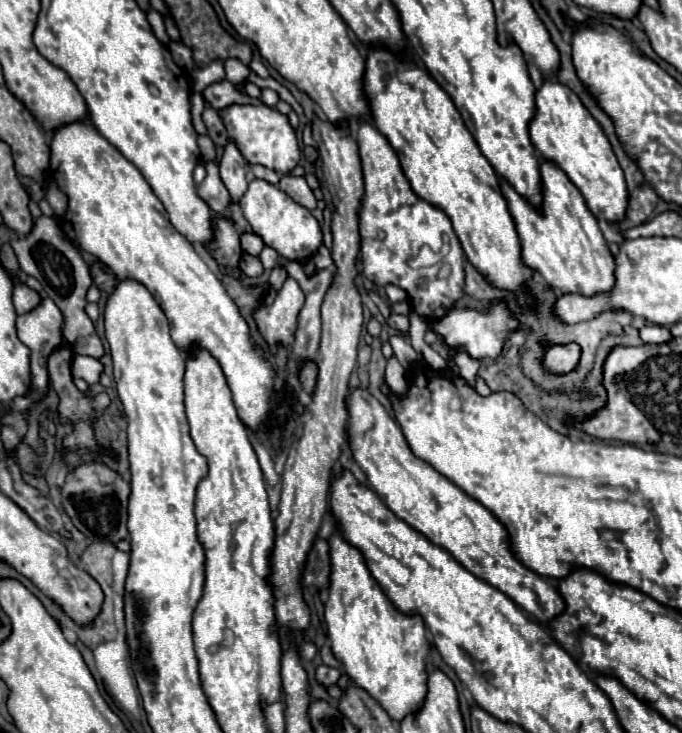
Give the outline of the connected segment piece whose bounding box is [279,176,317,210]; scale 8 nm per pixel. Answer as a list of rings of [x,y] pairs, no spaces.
[[[281,176],[281,182],[279,182],[279,188],[289,194],[297,204],[309,208],[309,210],[315,210],[317,208],[317,200],[313,196],[313,190],[307,186],[305,178],[295,178],[295,176]]]

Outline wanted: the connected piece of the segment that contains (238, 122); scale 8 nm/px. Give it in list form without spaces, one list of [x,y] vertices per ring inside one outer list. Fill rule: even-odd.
[[[231,104],[225,110],[221,110],[221,120],[227,128],[229,140],[235,142],[235,146],[249,164],[261,164],[265,168],[275,170],[277,174],[289,174],[297,166],[299,144],[287,116],[283,116],[281,112],[265,104]]]

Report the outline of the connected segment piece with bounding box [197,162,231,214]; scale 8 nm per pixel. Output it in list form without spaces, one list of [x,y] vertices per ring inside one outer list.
[[[205,162],[205,170],[207,170],[207,176],[199,184],[197,194],[209,204],[209,208],[213,212],[219,214],[219,212],[223,212],[231,204],[231,198],[229,198],[229,192],[225,188],[225,184],[219,178],[217,164],[215,162]]]

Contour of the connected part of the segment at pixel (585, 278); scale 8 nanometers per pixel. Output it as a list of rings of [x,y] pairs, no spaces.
[[[543,160],[541,166],[541,194],[543,204],[535,208],[527,198],[515,192],[515,188],[501,178],[501,192],[507,200],[509,214],[515,220],[515,228],[521,240],[523,262],[539,272],[549,286],[561,292],[577,292],[583,296],[593,296],[613,288],[613,258],[609,254],[607,242],[597,226],[597,218],[585,204],[585,198],[569,182],[567,174],[553,162]]]

